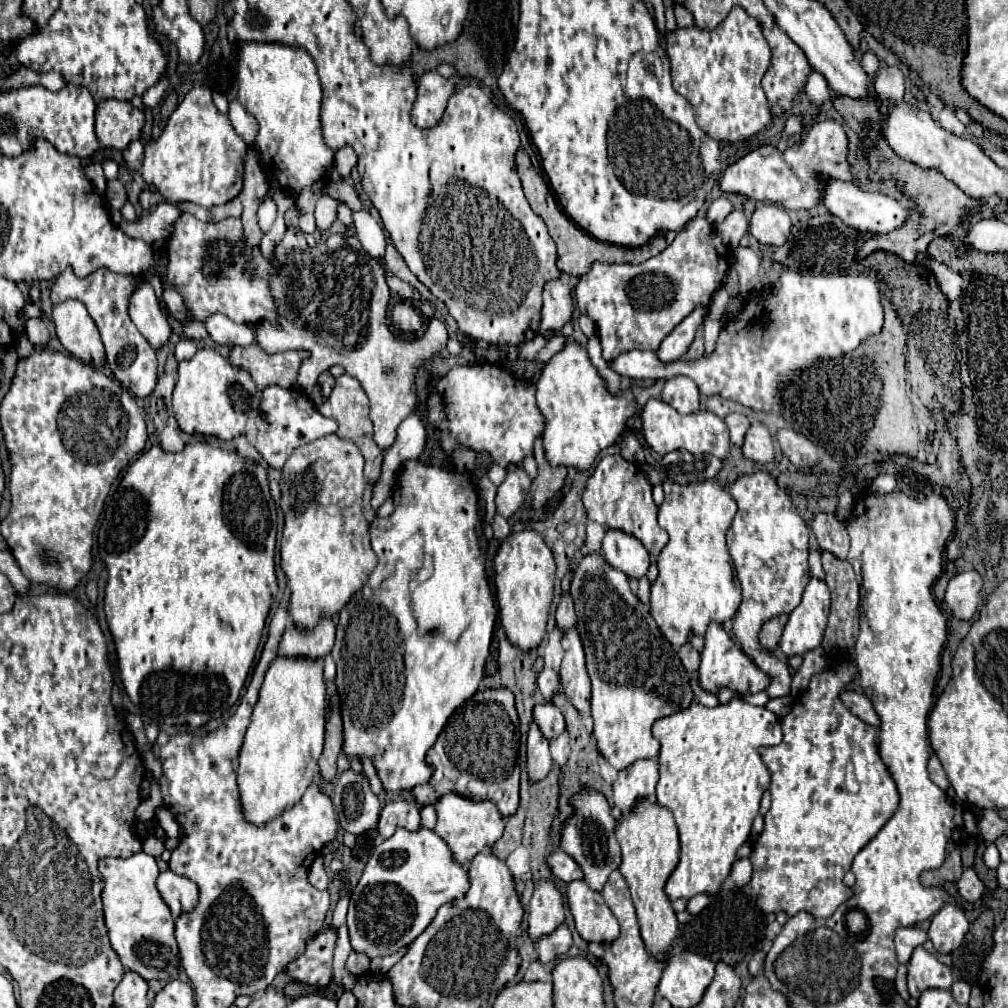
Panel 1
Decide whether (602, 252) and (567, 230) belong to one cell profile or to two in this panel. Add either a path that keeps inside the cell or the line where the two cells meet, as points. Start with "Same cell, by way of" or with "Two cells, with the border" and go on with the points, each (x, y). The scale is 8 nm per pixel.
Same cell, by way of (585, 243)

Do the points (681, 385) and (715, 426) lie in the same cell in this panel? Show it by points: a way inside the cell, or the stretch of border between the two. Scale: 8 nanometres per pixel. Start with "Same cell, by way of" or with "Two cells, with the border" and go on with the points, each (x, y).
Two cells, with the border (660, 398), (664, 402), (670, 404), (672, 408), (675, 408), (680, 414), (695, 414), (698, 413), (701, 409)

